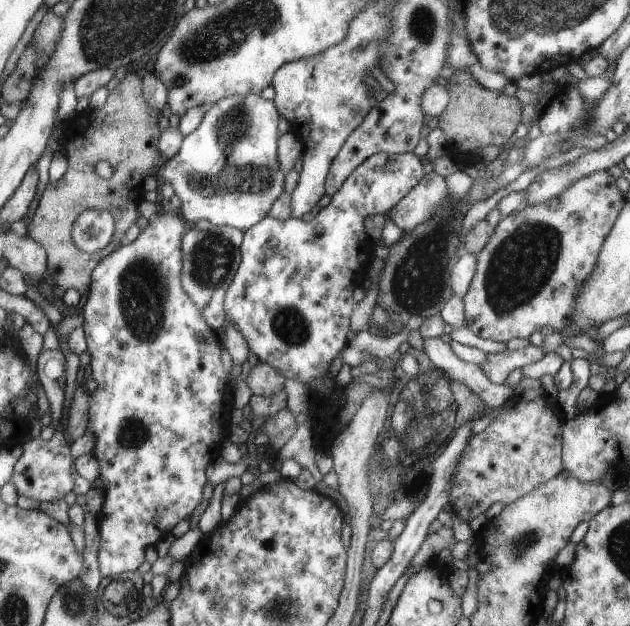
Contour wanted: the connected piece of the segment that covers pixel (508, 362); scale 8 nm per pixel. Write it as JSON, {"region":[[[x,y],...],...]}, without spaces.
{"region":[[[533,341],[529,345],[522,345],[522,348],[518,350],[505,348],[504,351],[485,354],[484,362],[478,366],[491,383],[503,384],[503,377],[512,369],[533,363],[533,361],[541,358],[542,355],[539,344]]]}

